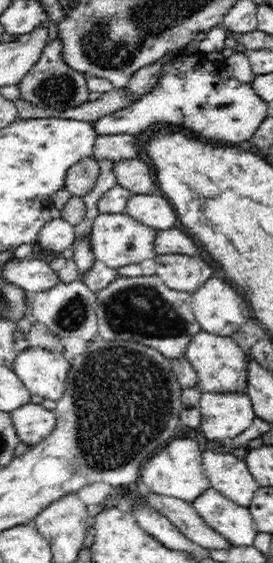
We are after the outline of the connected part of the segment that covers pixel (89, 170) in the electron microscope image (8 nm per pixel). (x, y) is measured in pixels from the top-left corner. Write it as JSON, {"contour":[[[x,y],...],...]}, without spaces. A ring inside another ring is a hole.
{"contour":[[[94,156],[81,158],[68,170],[65,178],[65,188],[73,196],[81,196],[92,192],[100,174],[100,166]]]}

